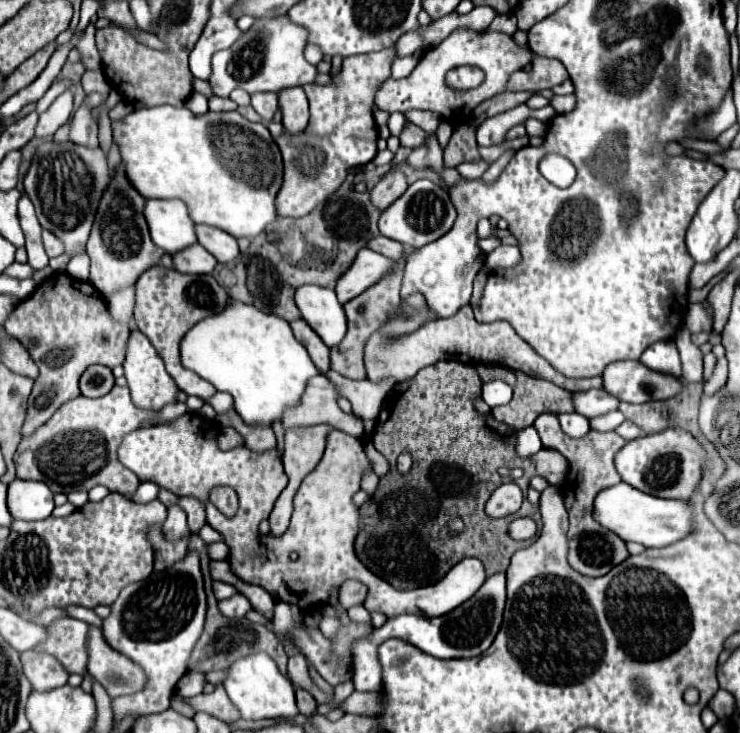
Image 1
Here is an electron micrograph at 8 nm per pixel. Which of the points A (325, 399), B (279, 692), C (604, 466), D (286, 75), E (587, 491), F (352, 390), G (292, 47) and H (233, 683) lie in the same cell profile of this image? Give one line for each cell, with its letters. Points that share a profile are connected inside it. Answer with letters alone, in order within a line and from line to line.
A
B H
C E
D G
F

